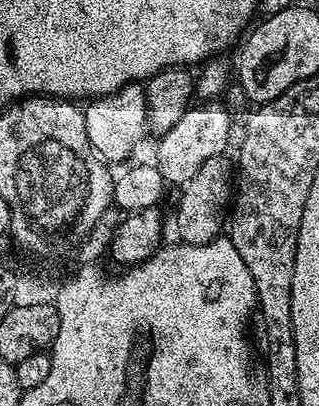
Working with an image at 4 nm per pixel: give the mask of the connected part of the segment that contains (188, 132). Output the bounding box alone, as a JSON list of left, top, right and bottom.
[153,102,231,186]

